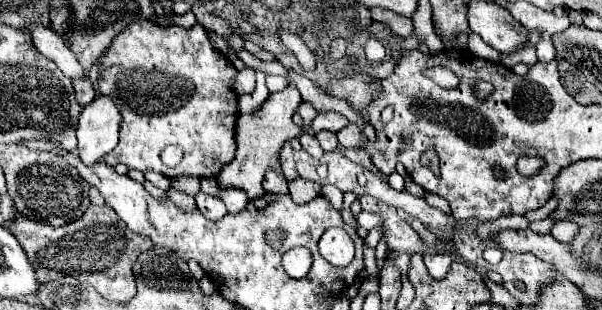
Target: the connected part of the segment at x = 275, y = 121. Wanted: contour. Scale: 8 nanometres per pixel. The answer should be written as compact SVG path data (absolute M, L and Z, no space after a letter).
M289 85L287 89L279 91L279 93L269 93L267 101L255 109L253 113L245 113L239 117L237 121L237 155L235 159L225 165L225 169L217 175L217 183L221 187L239 187L245 189L249 199L261 197L263 191L263 177L267 173L267 169L275 169L279 175L283 175L281 171L281 163L279 163L279 149L287 139L298 138L301 133L309 133L315 135L321 130L335 131L336 133L350 122L343 115L335 112L319 113L311 124L303 126L295 125L291 121L293 113L297 111L301 103L301 95L299 91Z

